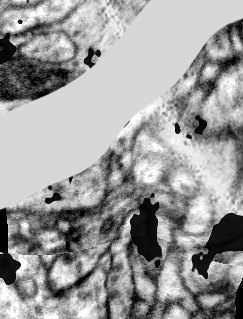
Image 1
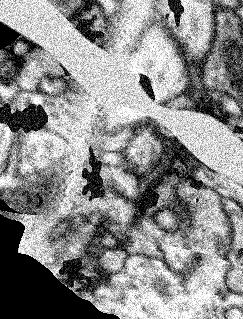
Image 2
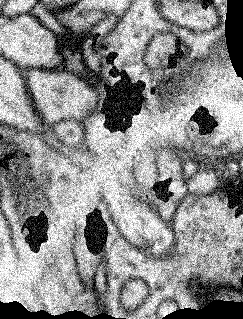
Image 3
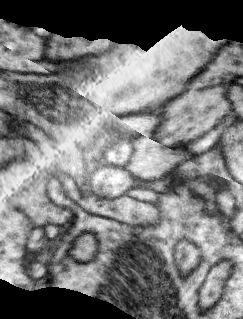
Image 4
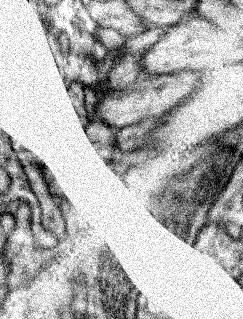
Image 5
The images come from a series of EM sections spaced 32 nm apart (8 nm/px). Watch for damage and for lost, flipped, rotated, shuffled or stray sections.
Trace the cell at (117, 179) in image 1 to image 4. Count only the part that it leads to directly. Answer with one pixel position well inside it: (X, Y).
(122, 208)

